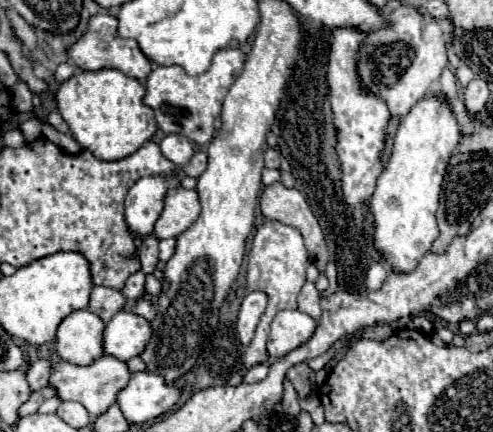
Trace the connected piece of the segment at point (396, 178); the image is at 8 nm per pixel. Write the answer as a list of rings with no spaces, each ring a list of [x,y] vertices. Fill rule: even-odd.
[[[438,96],[422,98],[400,120],[394,136],[392,156],[378,178],[372,194],[372,214],[376,222],[374,244],[384,252],[398,272],[412,272],[418,260],[430,252],[432,242],[438,238],[436,208],[446,176],[446,164],[460,142],[460,128],[456,116],[446,100]]]

